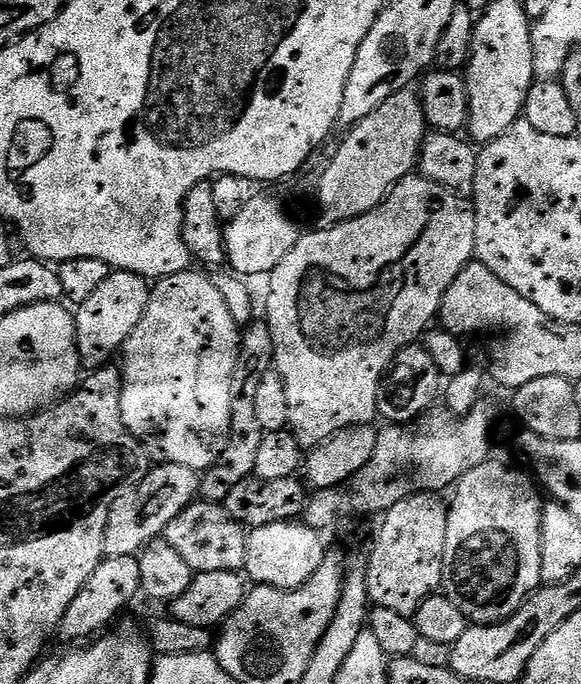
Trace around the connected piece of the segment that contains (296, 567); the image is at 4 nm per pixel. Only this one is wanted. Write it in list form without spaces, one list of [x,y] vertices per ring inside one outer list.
[[[296,520],[253,528],[248,532],[243,571],[253,585],[269,584],[275,588],[302,586],[314,574],[314,570],[322,566],[326,554],[330,551],[330,544],[324,541],[324,536],[321,529]]]

